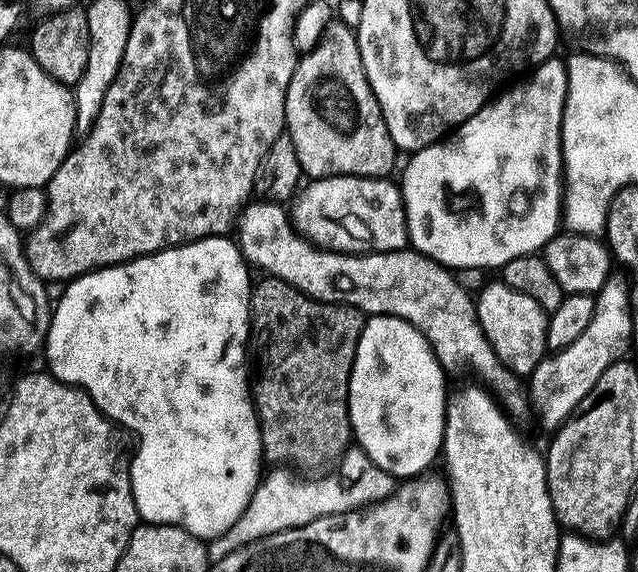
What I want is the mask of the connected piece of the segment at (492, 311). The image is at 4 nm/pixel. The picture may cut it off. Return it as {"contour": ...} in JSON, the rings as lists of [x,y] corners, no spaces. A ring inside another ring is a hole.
{"contour":[[[503,280],[489,281],[475,295],[478,324],[502,365],[517,376],[531,375],[532,371],[545,361],[548,347],[549,315],[530,296],[514,292]]]}

